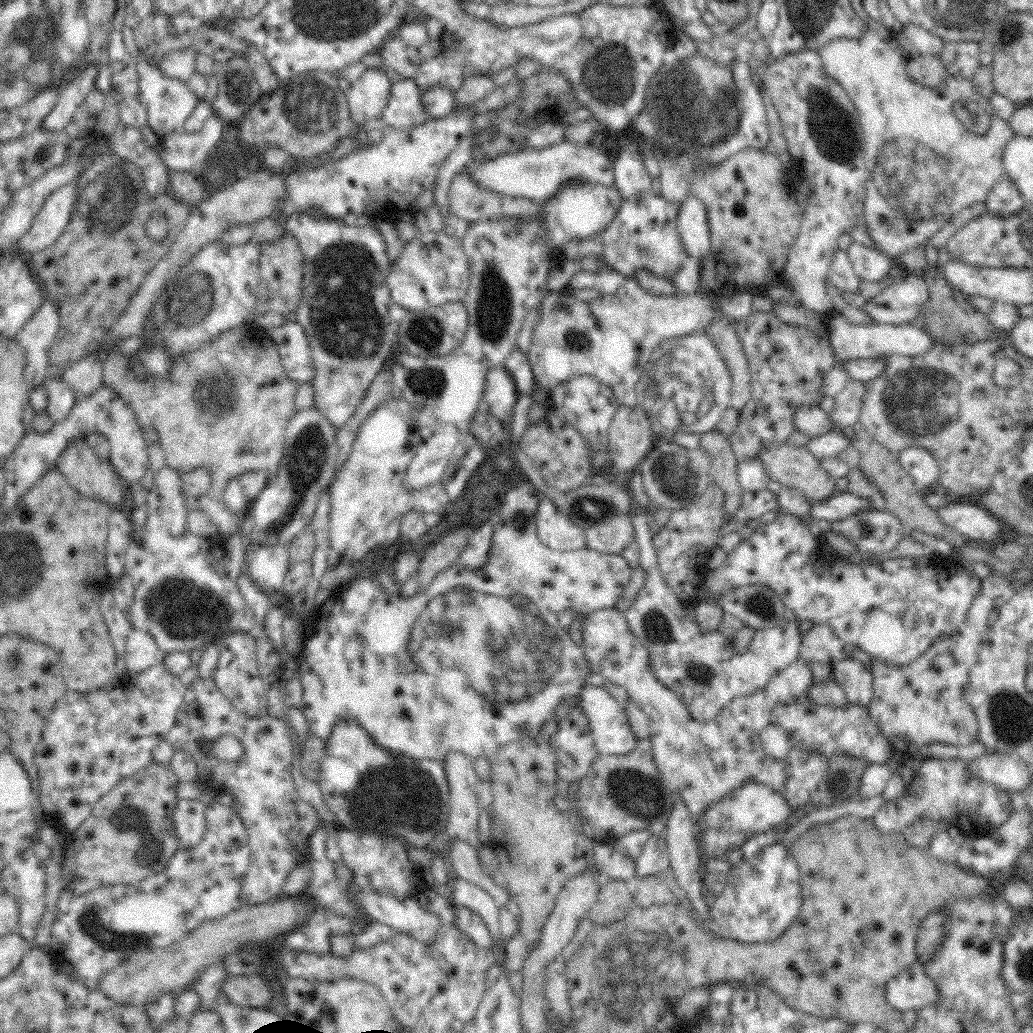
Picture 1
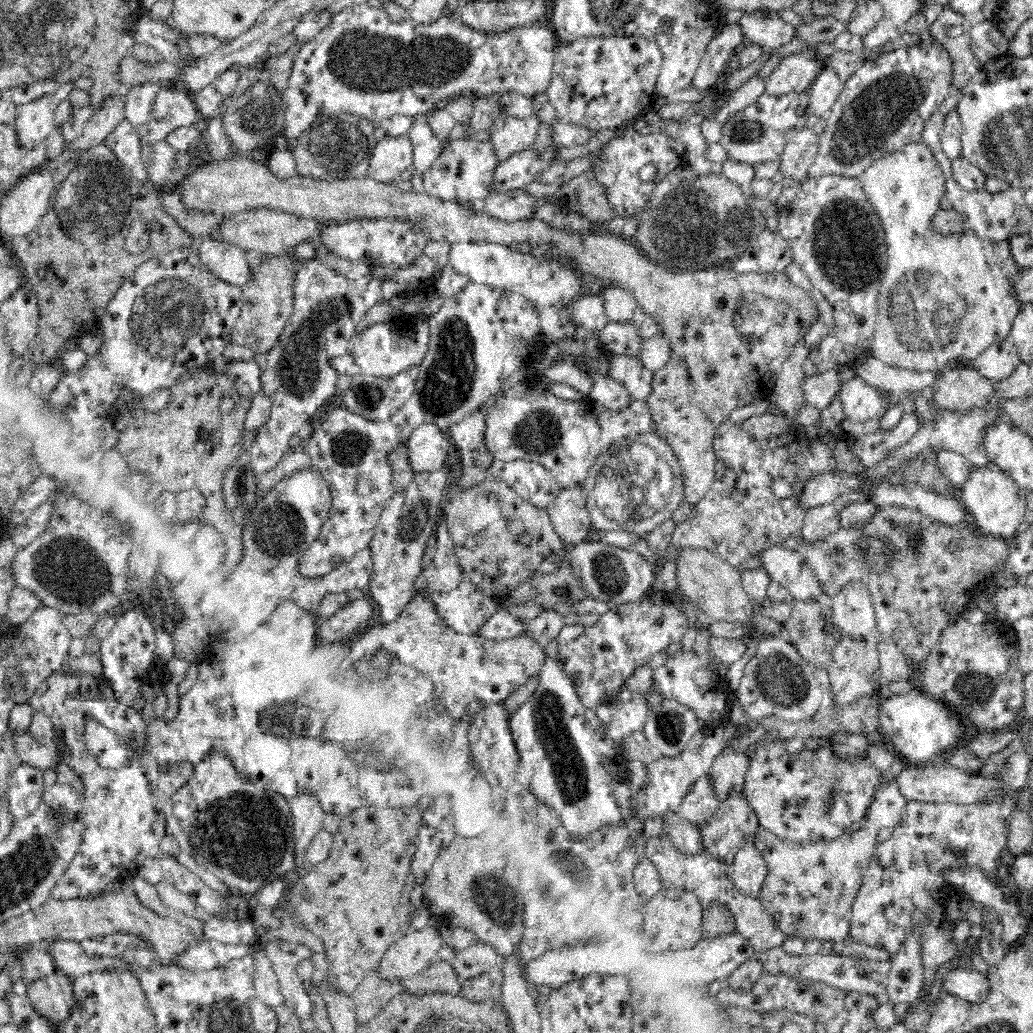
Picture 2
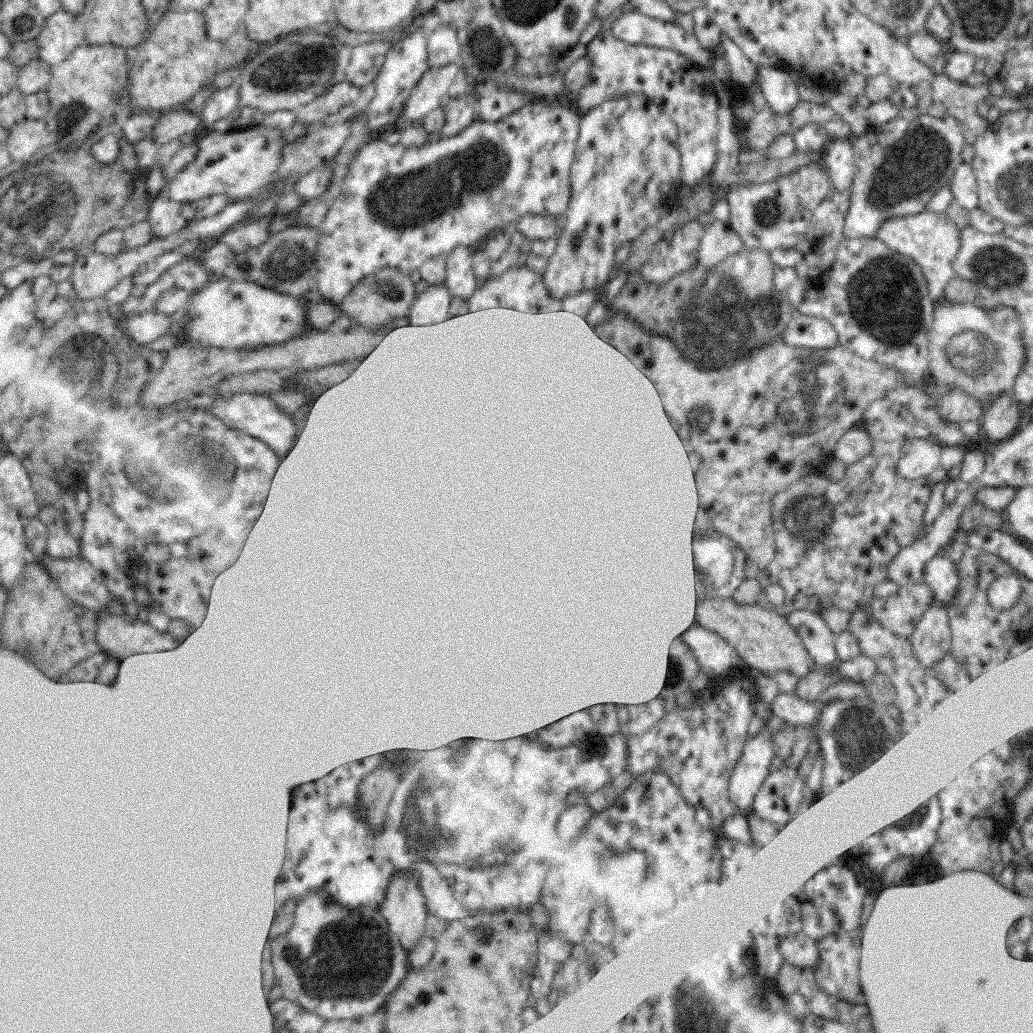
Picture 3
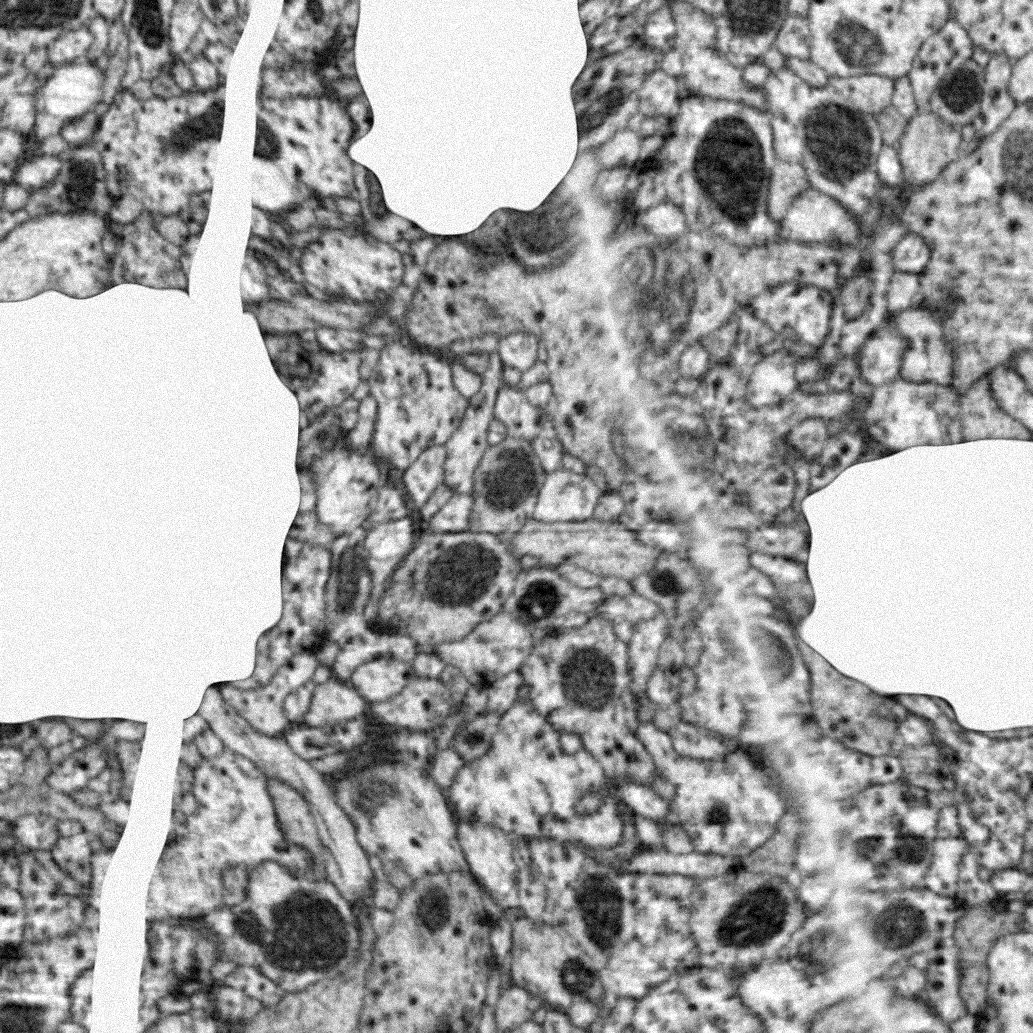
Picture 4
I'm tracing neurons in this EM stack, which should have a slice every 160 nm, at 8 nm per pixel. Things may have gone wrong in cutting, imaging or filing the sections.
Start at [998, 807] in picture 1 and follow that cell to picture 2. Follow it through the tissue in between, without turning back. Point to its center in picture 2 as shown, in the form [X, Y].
[845, 1020]

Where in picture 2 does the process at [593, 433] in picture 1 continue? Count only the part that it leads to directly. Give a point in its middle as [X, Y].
[534, 483]

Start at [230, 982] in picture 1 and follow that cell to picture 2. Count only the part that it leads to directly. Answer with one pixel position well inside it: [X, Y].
[51, 997]

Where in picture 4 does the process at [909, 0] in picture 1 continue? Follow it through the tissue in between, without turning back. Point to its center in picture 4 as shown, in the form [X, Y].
[865, 18]

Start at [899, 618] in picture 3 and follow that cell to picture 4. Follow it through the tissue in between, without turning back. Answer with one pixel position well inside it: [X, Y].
[772, 539]

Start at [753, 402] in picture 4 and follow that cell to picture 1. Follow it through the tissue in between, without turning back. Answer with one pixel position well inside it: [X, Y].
[868, 264]

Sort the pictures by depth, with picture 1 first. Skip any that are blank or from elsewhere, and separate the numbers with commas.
1, 2, 3, 4

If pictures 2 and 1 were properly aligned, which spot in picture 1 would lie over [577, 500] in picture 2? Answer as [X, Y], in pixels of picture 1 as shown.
[628, 408]

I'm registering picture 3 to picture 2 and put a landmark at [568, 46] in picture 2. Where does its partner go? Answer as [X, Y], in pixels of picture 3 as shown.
[590, 137]

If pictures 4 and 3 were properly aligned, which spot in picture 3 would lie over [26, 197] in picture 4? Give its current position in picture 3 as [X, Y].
[228, 250]

